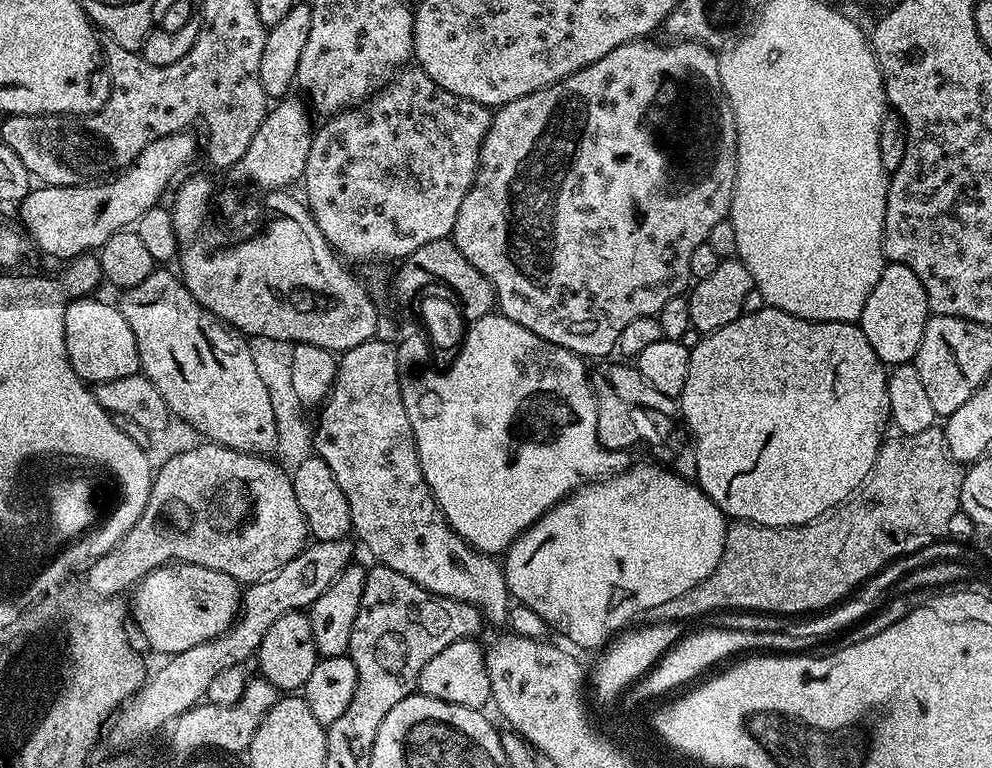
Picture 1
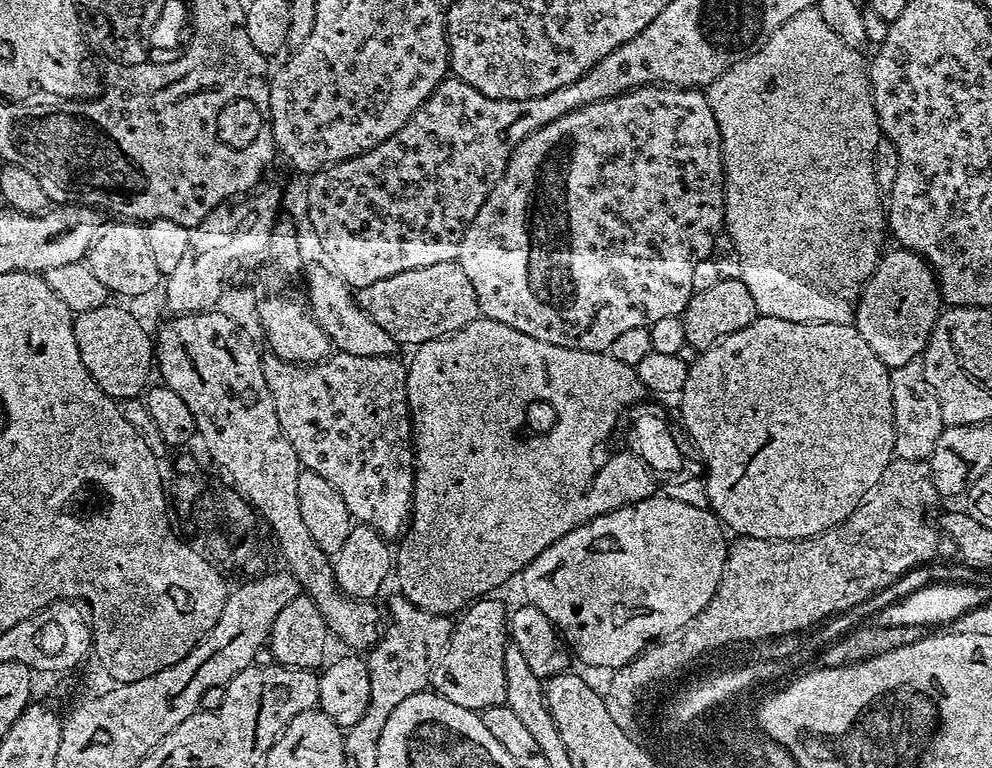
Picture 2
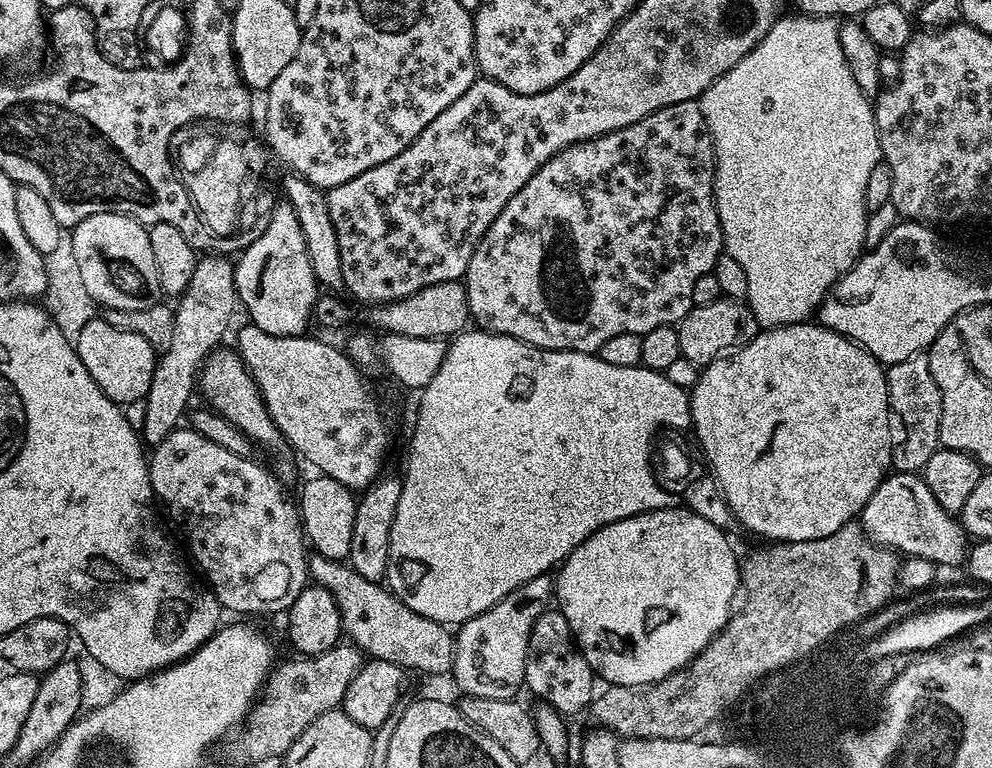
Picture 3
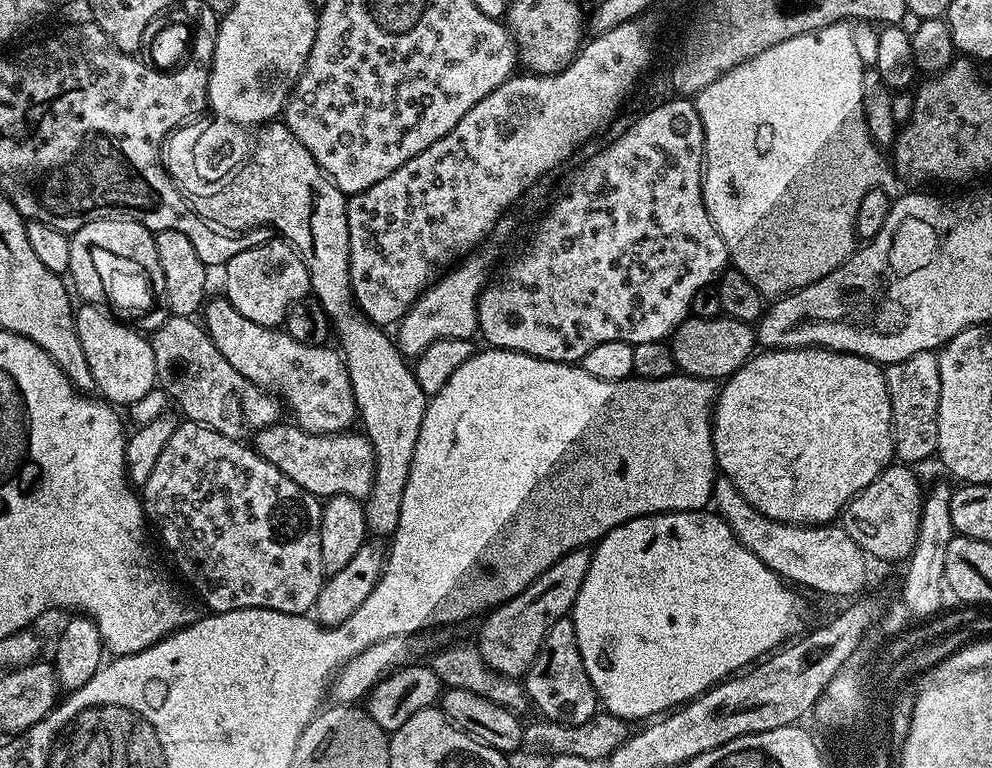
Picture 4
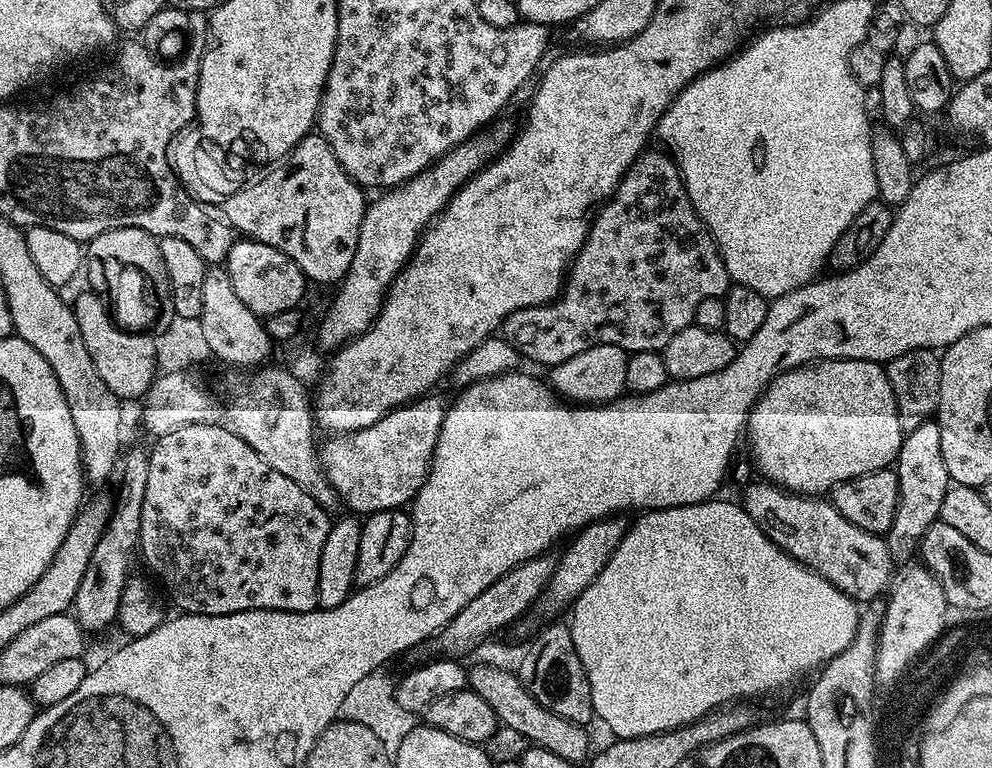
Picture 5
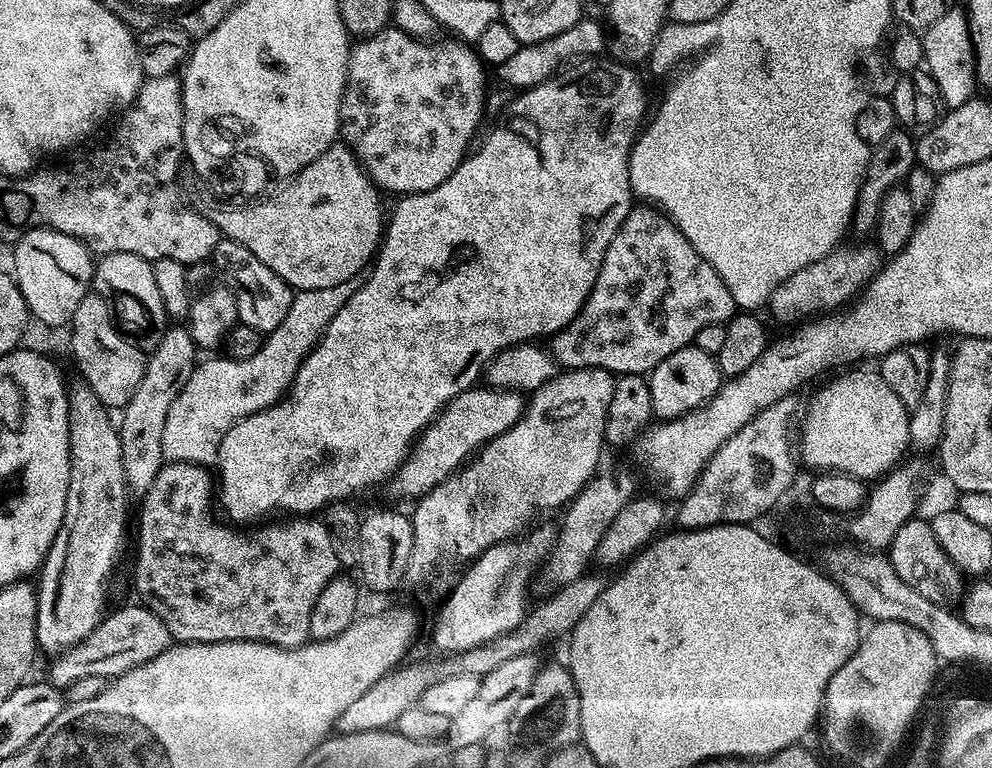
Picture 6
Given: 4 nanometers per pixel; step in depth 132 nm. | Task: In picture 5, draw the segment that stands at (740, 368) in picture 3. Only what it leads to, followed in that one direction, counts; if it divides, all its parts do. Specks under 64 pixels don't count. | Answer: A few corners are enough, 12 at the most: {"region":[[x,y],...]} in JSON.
{"region":[[875,360],[782,372],[748,414],[765,481],[815,497],[900,453]]}

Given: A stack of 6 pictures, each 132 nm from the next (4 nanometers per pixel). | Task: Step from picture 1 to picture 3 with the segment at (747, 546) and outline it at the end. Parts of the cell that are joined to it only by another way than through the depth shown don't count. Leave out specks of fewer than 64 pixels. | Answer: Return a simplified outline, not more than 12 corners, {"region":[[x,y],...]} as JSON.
{"region":[[859,523],[739,561],[686,668],[590,705],[625,740],[701,735],[897,591]]}

